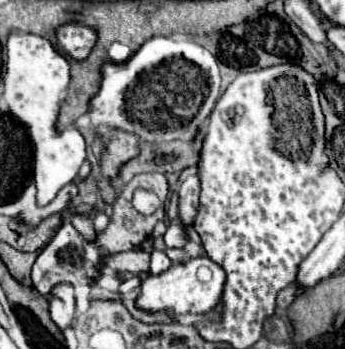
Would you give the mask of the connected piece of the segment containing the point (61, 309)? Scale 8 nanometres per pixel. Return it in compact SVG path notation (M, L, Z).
M59 284L53 288L53 300L49 302L49 312L53 322L65 330L73 324L75 318L75 294L73 294L73 286L69 284Z

